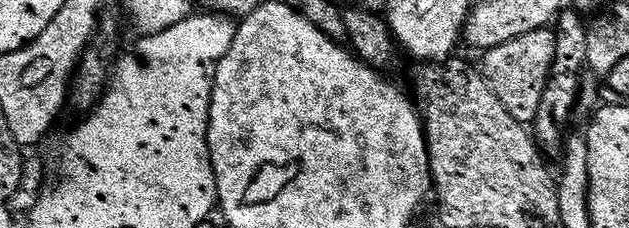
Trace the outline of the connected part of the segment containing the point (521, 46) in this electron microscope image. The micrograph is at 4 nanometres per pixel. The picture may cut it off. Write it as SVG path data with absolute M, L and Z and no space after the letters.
M549 28L537 29L528 35L520 35L520 39L512 39L500 47L485 50L483 57L486 58L480 64L481 72L512 119L530 123L537 115L549 68L552 67L554 39L555 34Z

